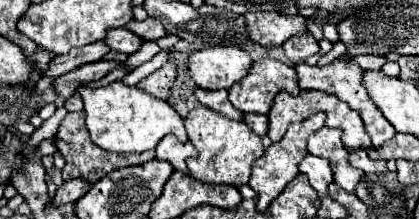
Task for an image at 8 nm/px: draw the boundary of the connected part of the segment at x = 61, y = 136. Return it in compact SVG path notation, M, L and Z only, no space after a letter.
M67 113L67 117L61 121L59 131L55 135L55 147L57 151L65 157L67 165L63 167L63 179L71 181L71 179L85 179L89 183L97 183L99 179L103 179L105 175L109 175L115 169L121 167L131 167L131 165L141 165L147 163L151 159L155 159L153 151L147 153L137 153L137 155L119 155L119 153L109 153L103 151L101 147L97 147L95 143L91 143L89 139L89 131L85 127L85 117L77 117L77 113Z

